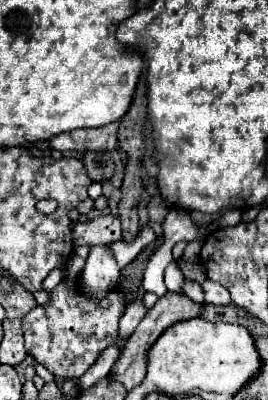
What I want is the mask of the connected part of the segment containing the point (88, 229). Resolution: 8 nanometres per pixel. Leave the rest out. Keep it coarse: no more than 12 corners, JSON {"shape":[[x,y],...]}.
{"shape":[[118,215],[74,225],[74,243],[110,245],[122,239]]}

